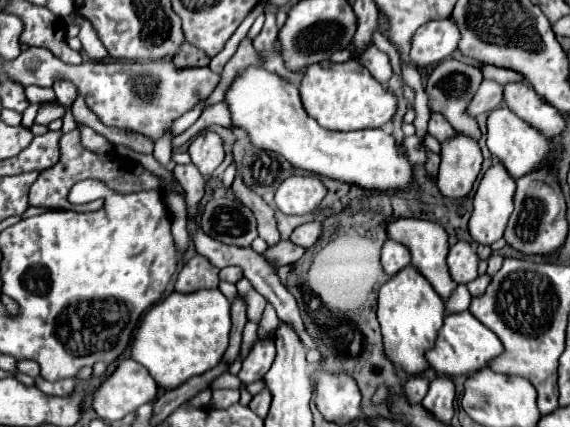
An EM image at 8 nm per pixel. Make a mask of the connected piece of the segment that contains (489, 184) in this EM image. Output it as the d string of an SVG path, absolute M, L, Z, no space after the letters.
M501 162L493 164L481 178L473 198L473 214L469 220L469 232L477 244L493 244L495 240L503 236L507 220L513 212L513 196L515 196L515 180L511 178L511 174L505 170Z

